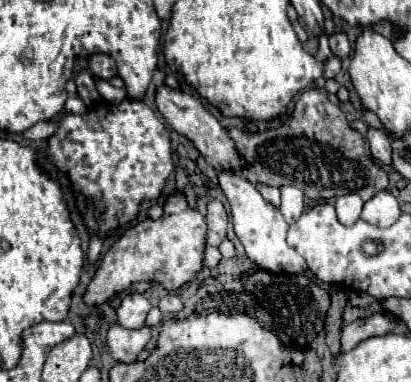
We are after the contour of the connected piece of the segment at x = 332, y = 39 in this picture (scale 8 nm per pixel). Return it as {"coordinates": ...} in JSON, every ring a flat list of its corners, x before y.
{"coordinates":[[344,31,332,34,329,36,329,46,333,56,337,56,340,59,348,57,350,53,350,41,346,37]]}

